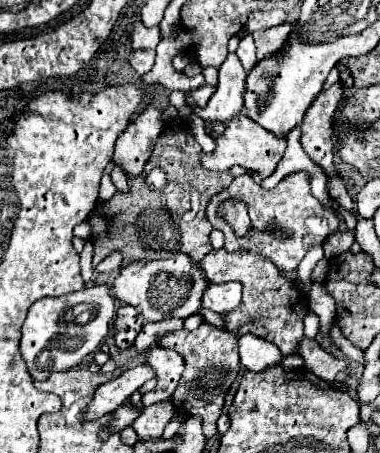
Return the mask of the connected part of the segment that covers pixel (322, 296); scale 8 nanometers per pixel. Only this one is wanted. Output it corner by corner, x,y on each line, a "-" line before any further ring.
314,282
310,290
310,310
314,310
320,316
320,330
328,334
330,322
336,318
336,300
328,294
326,282

